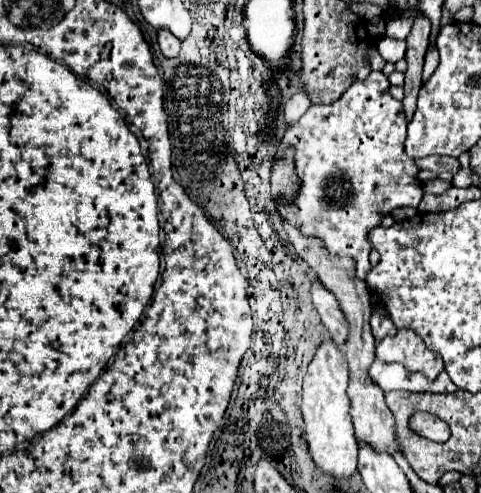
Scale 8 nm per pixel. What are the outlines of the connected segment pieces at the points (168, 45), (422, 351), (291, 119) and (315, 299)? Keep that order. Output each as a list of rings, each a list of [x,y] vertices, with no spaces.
[[[158,28],[158,44],[160,44],[160,50],[164,56],[176,56],[178,50],[180,50],[180,40],[170,34],[170,30],[164,30],[164,28]]]
[[[398,330],[396,336],[382,340],[376,346],[376,358],[386,364],[402,364],[408,372],[422,372],[430,382],[444,370],[440,356],[432,354],[432,350],[424,346],[424,340],[410,330]]]
[[[300,90],[298,94],[294,94],[286,102],[286,106],[284,106],[284,120],[286,120],[286,124],[294,124],[310,106],[312,106],[312,102],[308,100],[308,96],[306,96],[304,90]]]
[[[314,282],[312,284],[310,296],[312,296],[312,304],[318,310],[318,314],[322,318],[322,324],[326,326],[330,338],[338,346],[342,346],[344,344],[344,338],[348,334],[348,326],[346,326],[346,318],[344,318],[344,314],[340,310],[336,298],[320,282]]]

